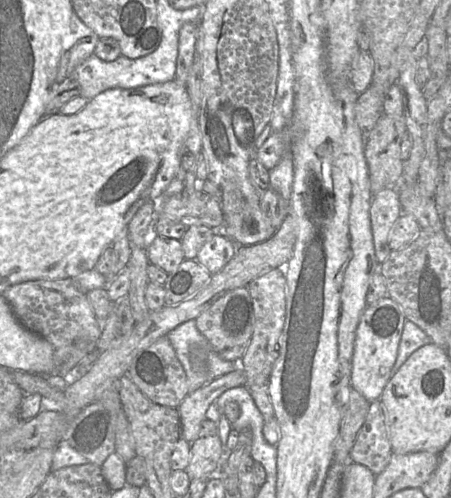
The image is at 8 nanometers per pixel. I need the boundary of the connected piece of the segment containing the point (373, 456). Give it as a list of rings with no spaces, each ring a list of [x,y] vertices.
[[[380,400],[370,402],[365,422],[350,451],[350,460],[367,467],[377,476],[387,467],[392,455],[382,404]]]

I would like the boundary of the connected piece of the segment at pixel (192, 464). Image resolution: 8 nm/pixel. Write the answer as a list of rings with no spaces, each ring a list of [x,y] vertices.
[[[218,434],[197,438],[190,446],[190,460],[185,471],[189,478],[210,478],[221,468],[221,460],[225,456],[225,448]]]

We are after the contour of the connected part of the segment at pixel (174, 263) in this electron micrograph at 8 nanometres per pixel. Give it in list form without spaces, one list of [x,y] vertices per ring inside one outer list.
[[[158,235],[150,237],[147,253],[149,262],[168,274],[175,271],[185,259],[181,239],[177,240]]]

